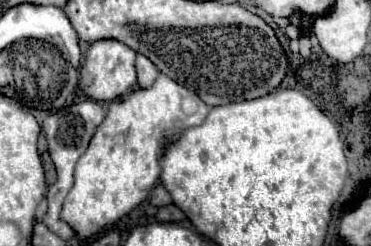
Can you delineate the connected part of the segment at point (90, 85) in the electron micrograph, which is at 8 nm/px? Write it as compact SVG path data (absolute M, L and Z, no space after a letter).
M102 39L88 47L84 61L80 65L80 89L82 93L96 101L114 101L136 87L136 51L126 47L116 39Z

